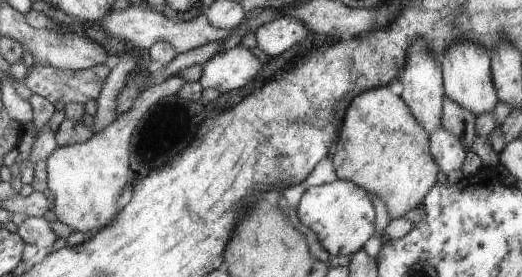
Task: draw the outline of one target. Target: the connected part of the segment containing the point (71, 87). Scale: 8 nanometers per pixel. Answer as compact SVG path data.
M35 63L22 83L52 104L61 101L65 105L70 102L85 105L89 100L98 99L110 69L108 64L98 64L83 70L57 70Z

